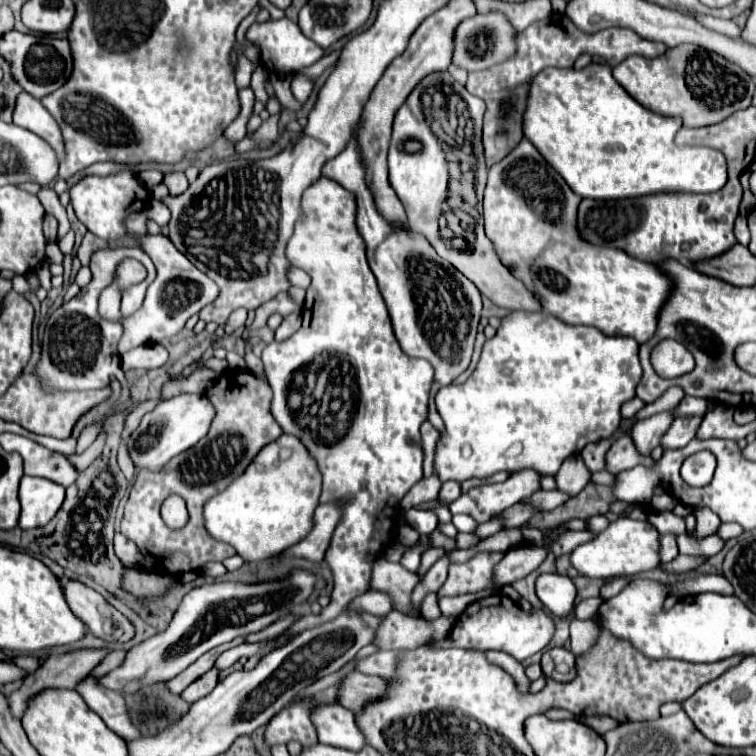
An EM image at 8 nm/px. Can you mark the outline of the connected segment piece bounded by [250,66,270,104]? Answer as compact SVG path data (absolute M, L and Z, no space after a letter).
M260 66L260 68L256 68L256 72L252 74L252 82L250 82L250 86L254 88L256 98L258 98L262 104L268 104L270 96L268 96L268 94L266 94L266 90L264 90L264 68L262 68L262 66Z

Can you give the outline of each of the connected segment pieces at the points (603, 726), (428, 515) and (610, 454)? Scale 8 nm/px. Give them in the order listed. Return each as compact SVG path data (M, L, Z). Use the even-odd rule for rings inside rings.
M592 716L592 718L584 718L584 722L592 730L596 730L598 734L604 734L604 732L614 730L618 726L618 722L614 722L614 718L610 718L610 716Z
M412 508L412 510L408 510L404 514L404 520L406 520L408 526L418 530L422 536L430 534L438 526L438 518L436 518L436 514L432 510L416 510L416 508Z
M624 436L620 440L616 440L610 450L606 452L606 470L610 474L618 474L622 470L628 470L628 468L634 468L638 464L642 466L652 467L655 461L649 456L638 456L634 454L634 444L630 442L630 436Z

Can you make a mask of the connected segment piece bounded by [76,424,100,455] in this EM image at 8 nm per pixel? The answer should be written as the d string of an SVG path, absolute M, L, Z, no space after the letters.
M100 424L87 426L78 438L76 455L84 452L97 438L100 432Z

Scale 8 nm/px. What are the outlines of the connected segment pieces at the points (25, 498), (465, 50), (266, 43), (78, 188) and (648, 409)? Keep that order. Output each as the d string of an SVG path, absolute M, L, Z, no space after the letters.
M24 476L20 482L22 514L18 526L22 530L46 526L56 516L62 502L64 502L64 486L44 478Z
M476 14L474 18L458 26L456 50L452 62L466 70L484 70L494 62L504 62L510 54L514 54L514 32L516 30L508 24L508 20L502 14L488 14L488 16Z
M288 18L268 20L268 22L262 22L262 24L252 24L248 28L248 32L246 32L246 38L260 44L260 50L262 50L260 60L262 60L262 66L268 72L294 74L294 72L300 72L302 68L312 66L314 62L318 62L324 56L324 50L316 42L306 38L300 32L300 26L296 22L292 22L292 20L288 20Z
M130 170L114 172L108 176L86 176L70 190L70 200L72 200L78 220L92 234L96 234L98 238L104 238L104 240L118 240L118 238L124 238L126 234L130 234L126 230L124 220L128 216L128 204L134 204L138 198L136 196L138 186L140 186L138 174L134 174Z
M670 388L662 398L658 398L658 402L652 402L652 404L646 404L636 416L634 416L634 422L640 422L644 418L650 418L654 414L660 414L660 412L666 412L666 410L672 410L680 400L684 398L682 390L678 388Z

